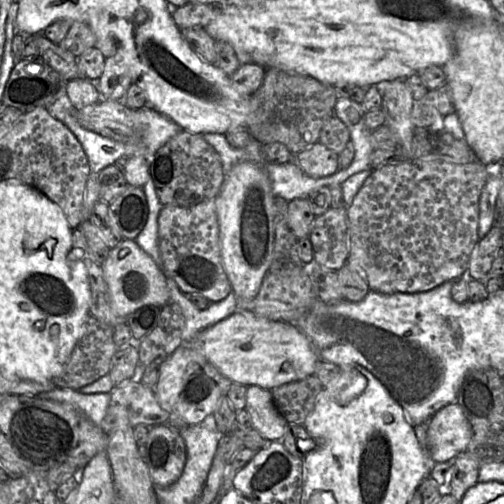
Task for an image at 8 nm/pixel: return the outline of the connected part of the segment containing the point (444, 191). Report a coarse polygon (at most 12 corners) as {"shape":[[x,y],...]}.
{"shape":[[496,168],[371,170],[346,265],[383,294],[465,275]]}

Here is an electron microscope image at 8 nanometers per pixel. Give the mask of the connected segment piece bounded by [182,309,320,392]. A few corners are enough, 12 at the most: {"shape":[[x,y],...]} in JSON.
{"shape":[[239,309],[189,344],[232,383],[274,388],[320,359],[295,325]]}

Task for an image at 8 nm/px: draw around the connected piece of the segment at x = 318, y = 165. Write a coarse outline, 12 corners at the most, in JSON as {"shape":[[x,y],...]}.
{"shape":[[319,141],[295,155],[308,176],[327,177],[339,155]]}

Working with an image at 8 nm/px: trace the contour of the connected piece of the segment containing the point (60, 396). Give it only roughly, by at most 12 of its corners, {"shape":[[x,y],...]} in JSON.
{"shape":[[55,387],[38,397],[70,404],[100,426],[110,393]]}

